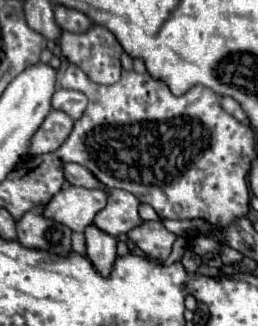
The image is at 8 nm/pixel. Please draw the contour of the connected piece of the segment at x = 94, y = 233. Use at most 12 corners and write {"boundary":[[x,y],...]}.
{"boundary":[[95,224],[85,228],[87,258],[109,274],[117,240]]}

